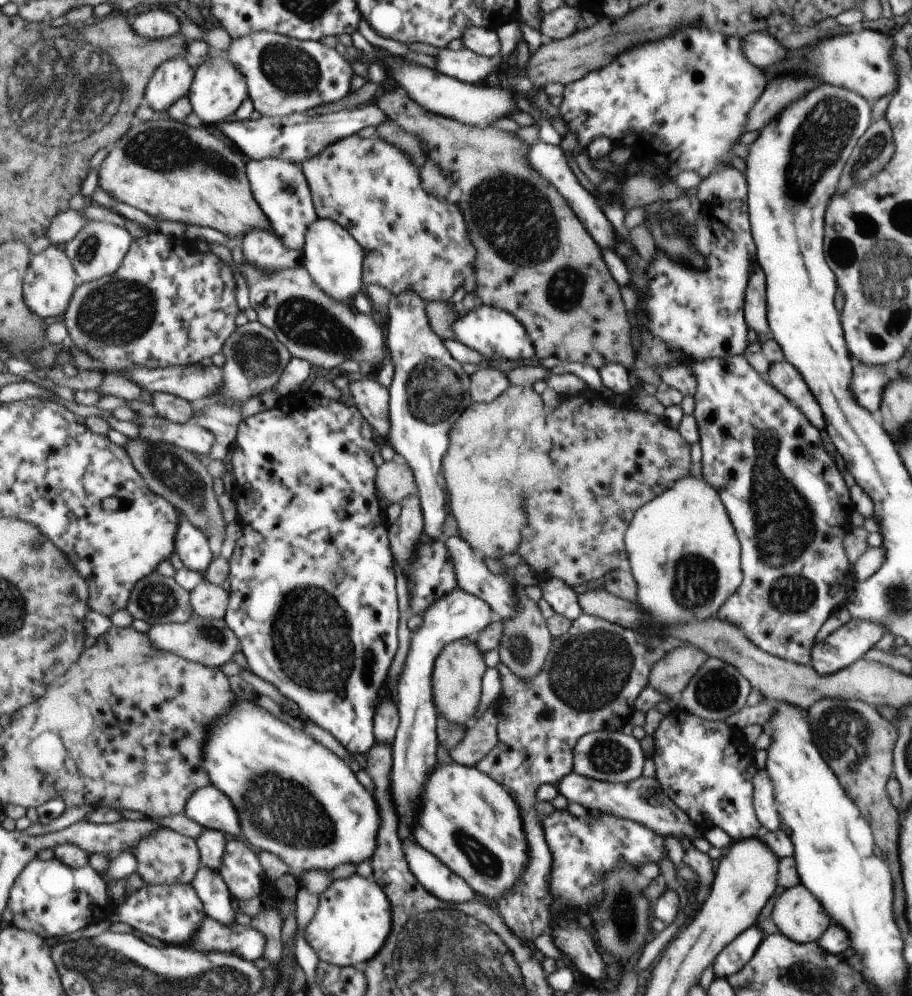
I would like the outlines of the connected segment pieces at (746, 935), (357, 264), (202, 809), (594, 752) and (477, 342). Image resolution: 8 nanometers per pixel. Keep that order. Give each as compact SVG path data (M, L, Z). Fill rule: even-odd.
M758 924L738 935L728 946L724 948L713 963L715 978L728 978L746 966L752 960L758 946L762 944L763 931Z
M319 217L308 228L306 250L306 268L330 294L334 300L350 302L360 290L364 289L365 249L361 243L336 220Z
M216 785L196 792L186 808L187 815L206 829L224 831L230 838L244 834L238 808L234 806L232 798Z
M594 731L585 734L574 747L573 771L580 776L612 784L626 784L642 776L642 767L646 755L640 747L640 741L633 735L624 735L622 731Z
M481 305L476 310L472 309L468 314L458 318L452 326L454 326L452 332L456 340L480 352L487 361L512 360L512 362L518 362L518 360L528 360L536 355L536 345L525 325L513 313L502 312L502 309L495 306Z

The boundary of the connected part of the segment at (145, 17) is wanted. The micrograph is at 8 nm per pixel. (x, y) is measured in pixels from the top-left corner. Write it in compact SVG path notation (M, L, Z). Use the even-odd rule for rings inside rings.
M164 8L139 14L133 25L140 36L150 40L172 38L182 32L180 18Z

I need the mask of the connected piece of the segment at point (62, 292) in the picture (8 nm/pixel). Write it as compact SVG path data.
M50 244L45 251L33 255L33 263L26 276L26 302L42 318L64 318L80 283L80 276L74 262L64 247Z

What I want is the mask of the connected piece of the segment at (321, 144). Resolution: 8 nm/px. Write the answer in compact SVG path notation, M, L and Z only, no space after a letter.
M361 105L332 114L308 116L307 113L294 113L280 117L262 115L259 119L224 120L217 127L227 135L243 153L252 159L269 159L272 157L292 160L302 165L306 160L320 156L328 146L333 146L347 136L360 132L362 128L386 122L387 116L377 105Z

